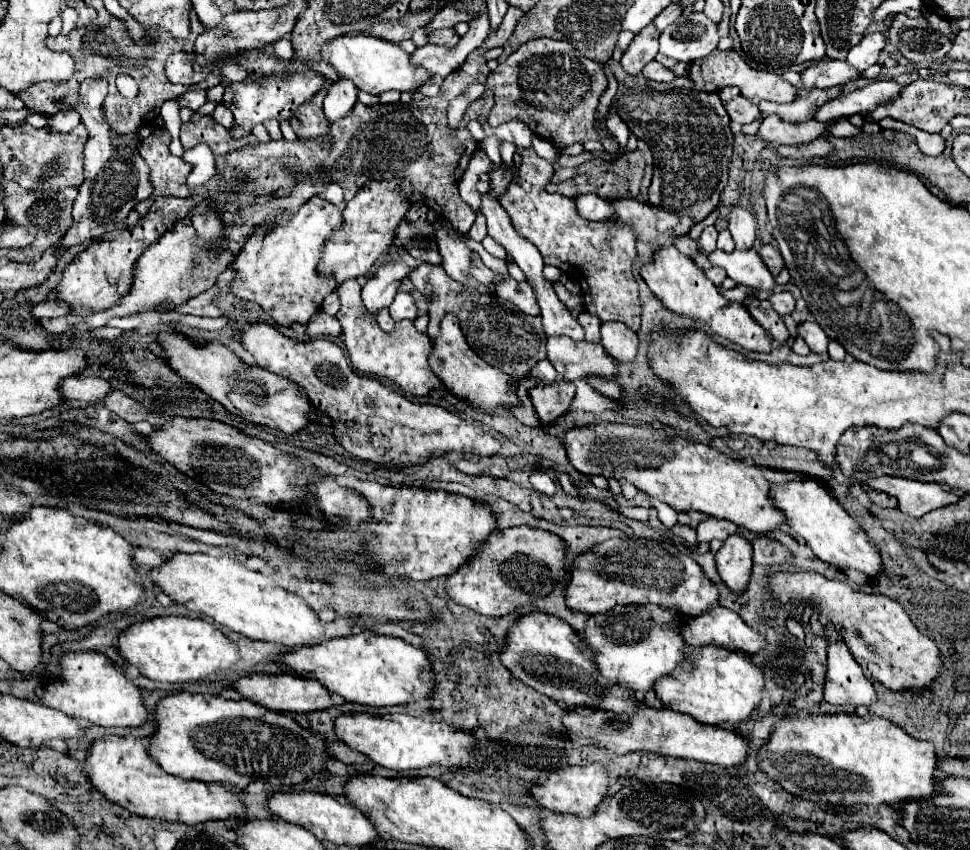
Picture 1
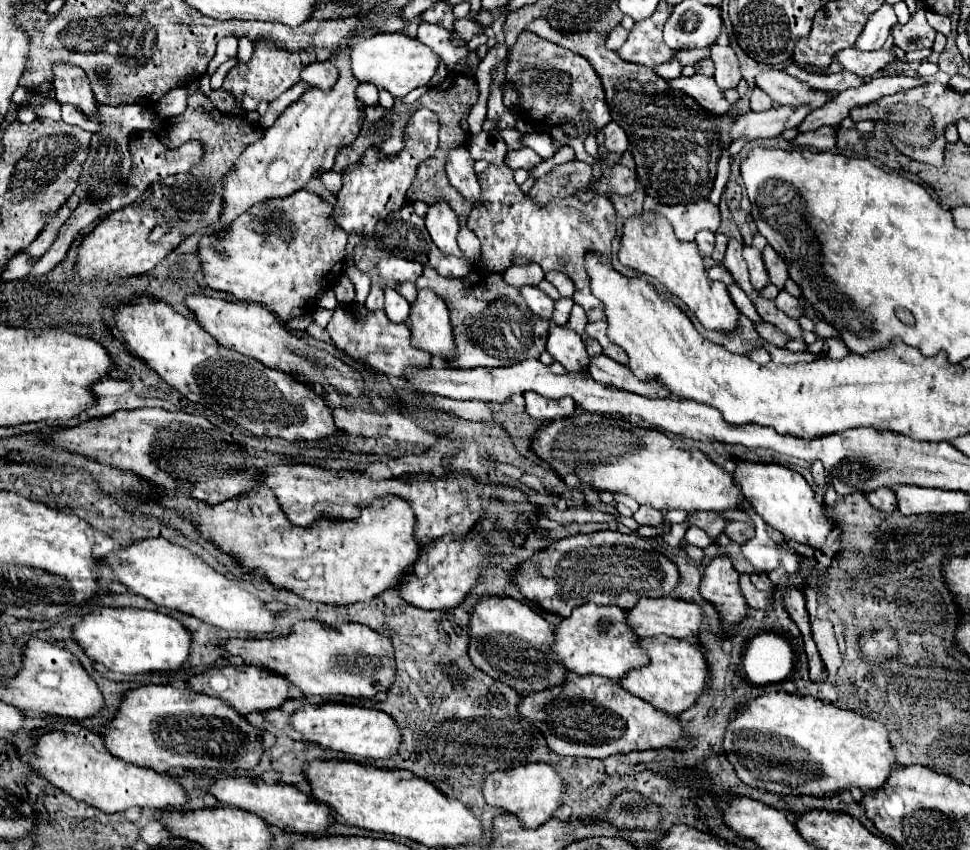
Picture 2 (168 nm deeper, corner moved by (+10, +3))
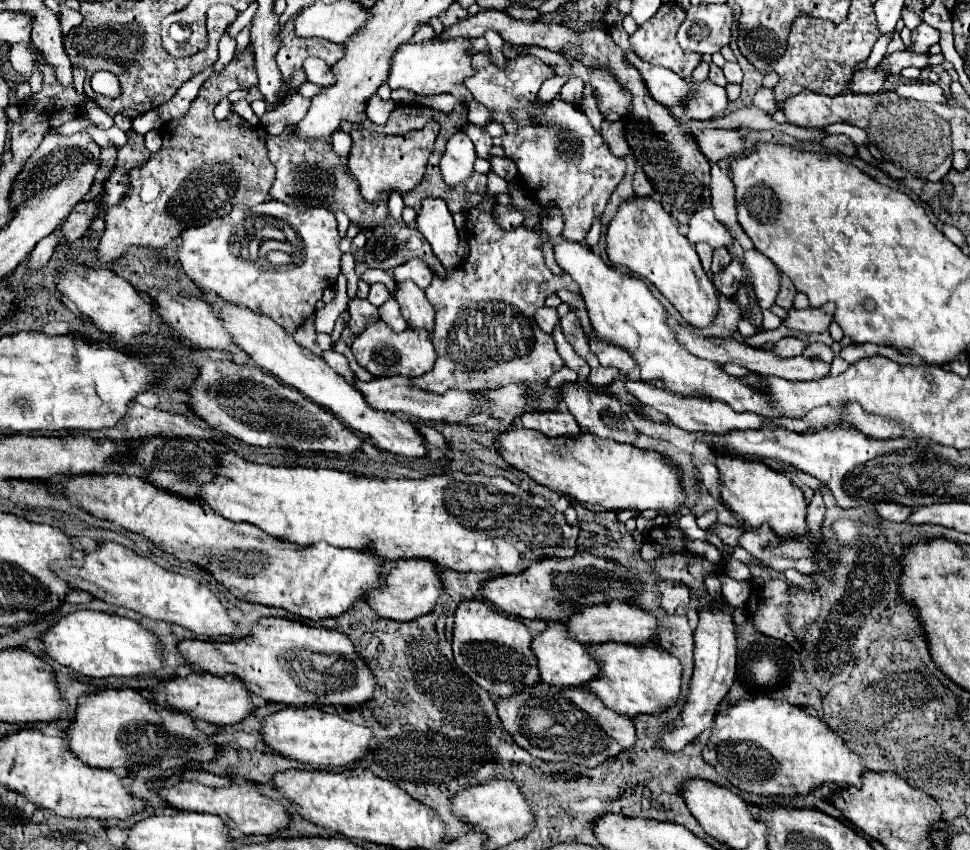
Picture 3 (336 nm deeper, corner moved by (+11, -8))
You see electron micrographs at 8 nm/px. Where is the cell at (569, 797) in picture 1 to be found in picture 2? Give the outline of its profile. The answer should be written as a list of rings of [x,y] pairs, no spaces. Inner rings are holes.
[[[528,763],[506,771],[494,771],[482,781],[482,795],[486,803],[516,815],[518,821],[526,825],[526,829],[536,829],[538,825],[546,823],[556,811],[556,807],[562,805],[564,791],[566,791],[564,781],[556,773],[556,769],[546,763]]]

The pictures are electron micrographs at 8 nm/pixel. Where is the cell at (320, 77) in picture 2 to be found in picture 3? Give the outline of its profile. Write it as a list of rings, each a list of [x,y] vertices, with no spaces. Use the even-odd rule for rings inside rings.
[[[319,58],[305,60],[303,70],[307,74],[307,80],[313,82],[313,84],[317,84],[317,86],[329,86],[329,84],[333,84],[333,74],[331,74],[329,66],[323,60],[319,60]]]

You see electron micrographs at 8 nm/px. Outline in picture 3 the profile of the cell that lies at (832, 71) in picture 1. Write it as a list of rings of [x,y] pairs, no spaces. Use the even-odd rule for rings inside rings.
[[[893,52],[889,56],[885,56],[877,70],[883,70],[887,74],[899,74],[903,68],[907,66],[915,66],[915,68],[927,68],[927,54],[925,56],[917,56],[913,52]]]

